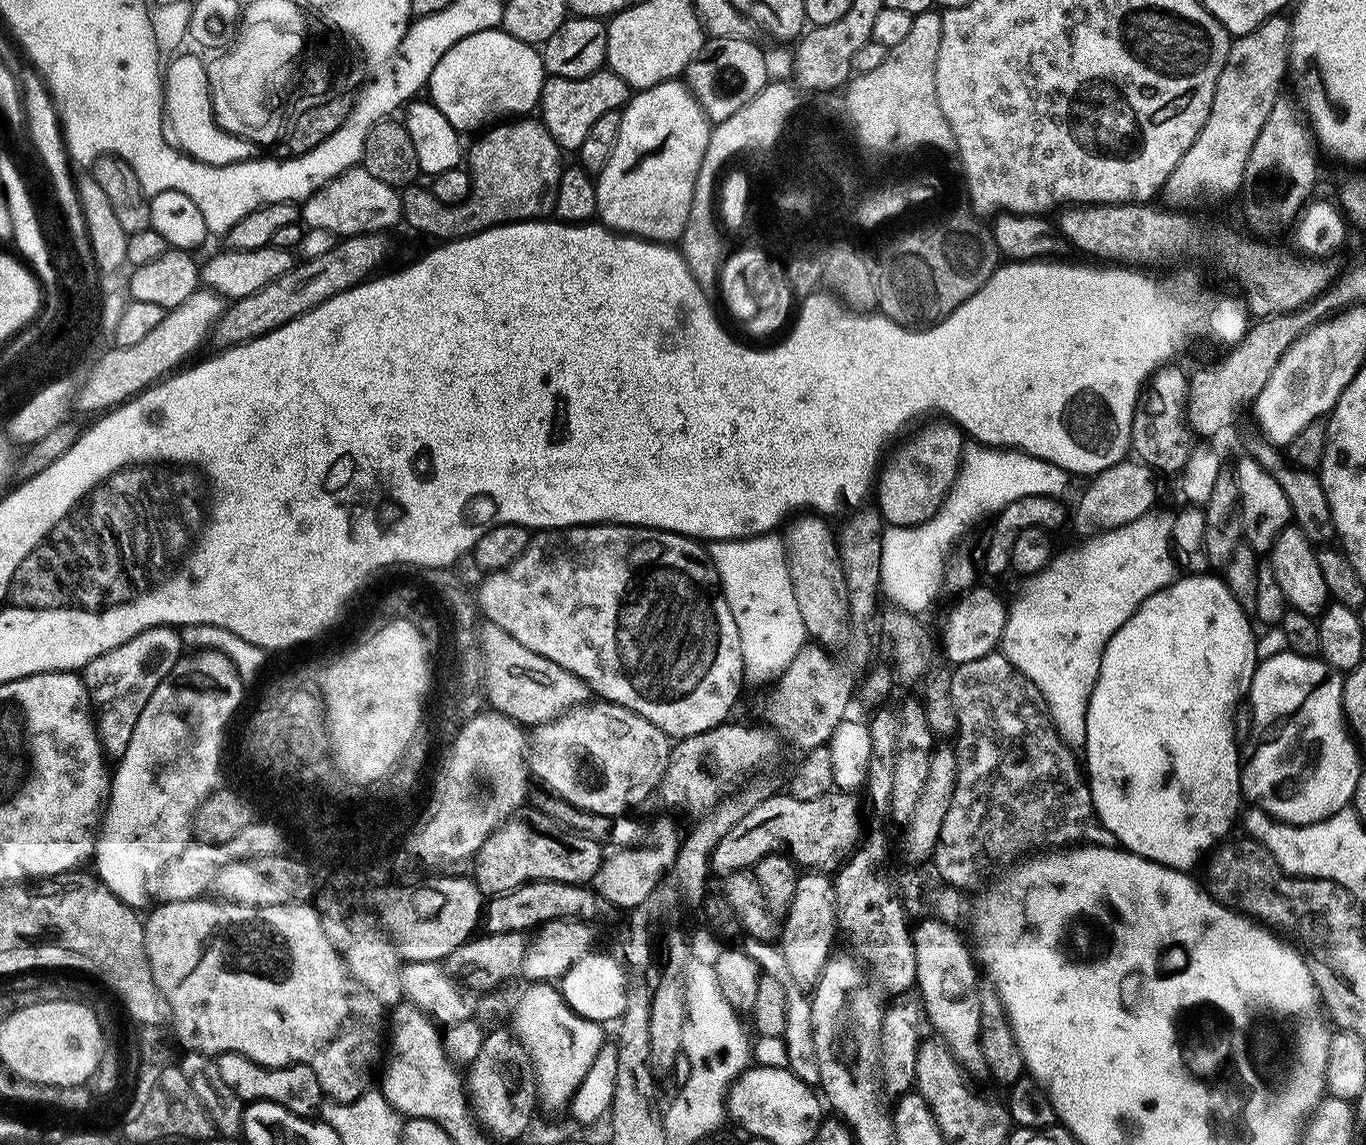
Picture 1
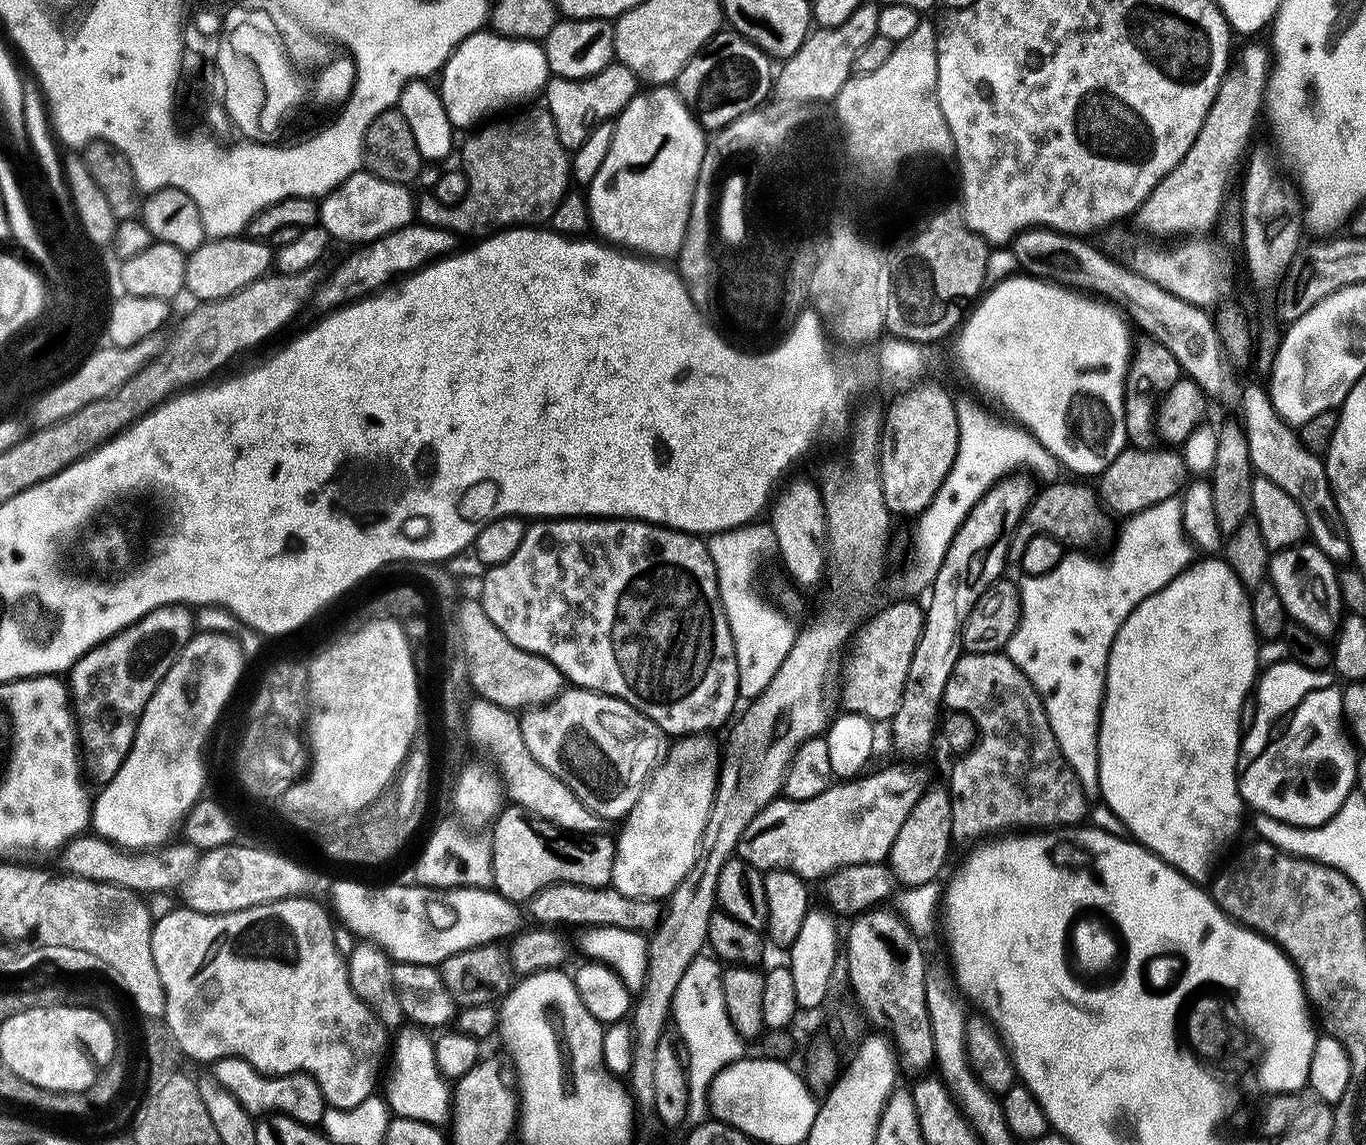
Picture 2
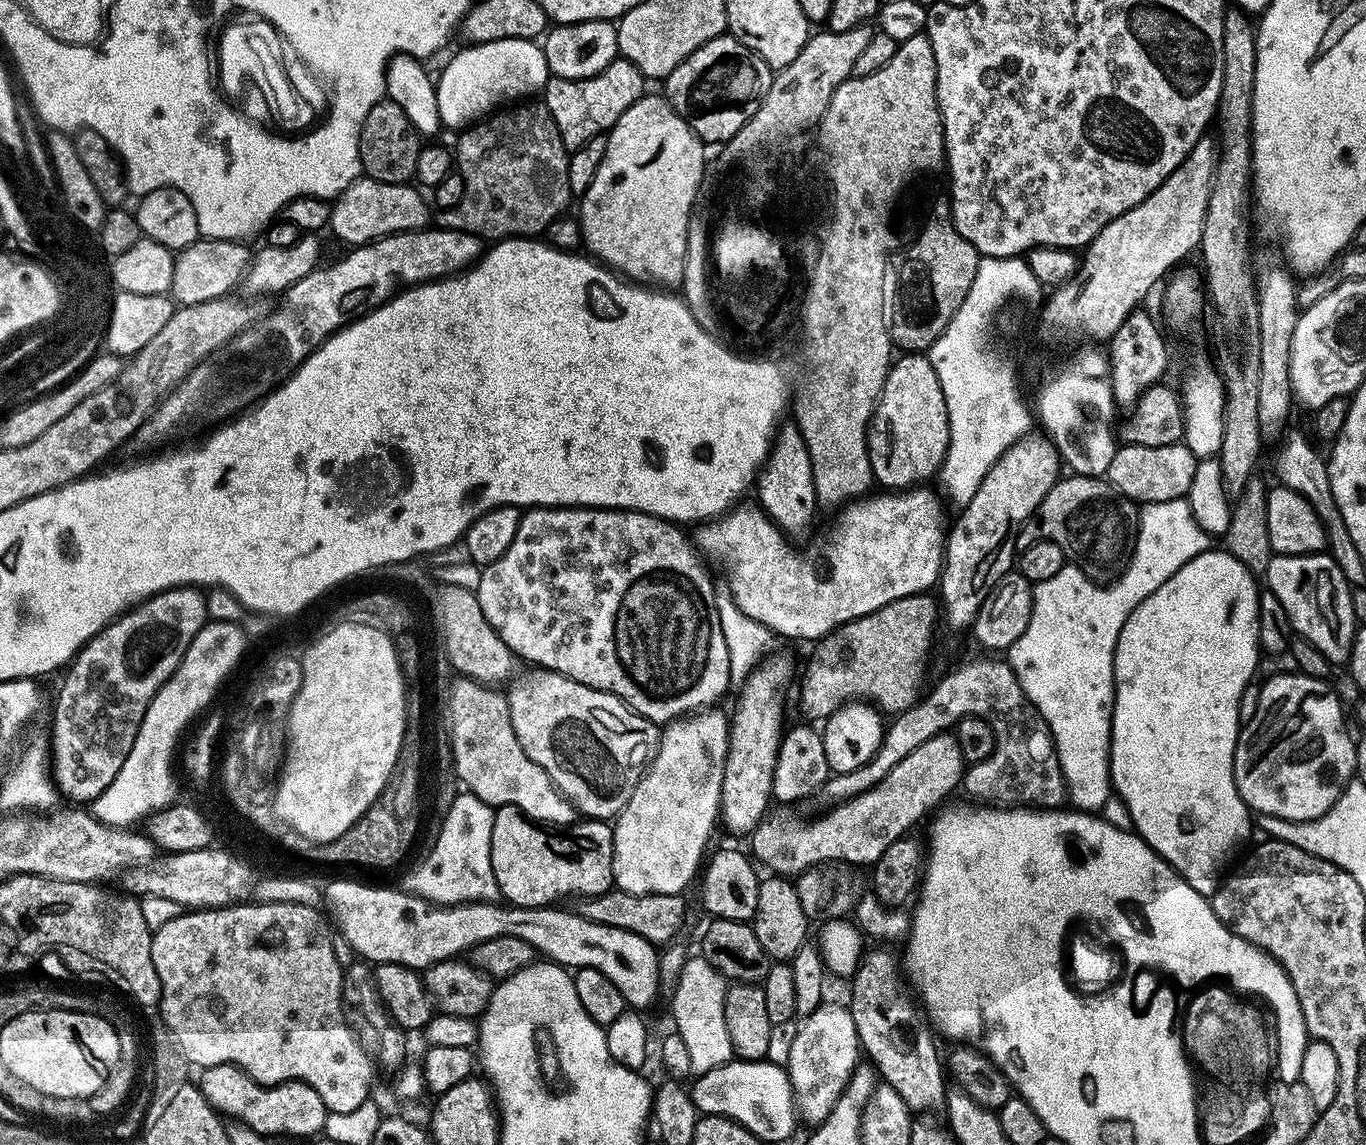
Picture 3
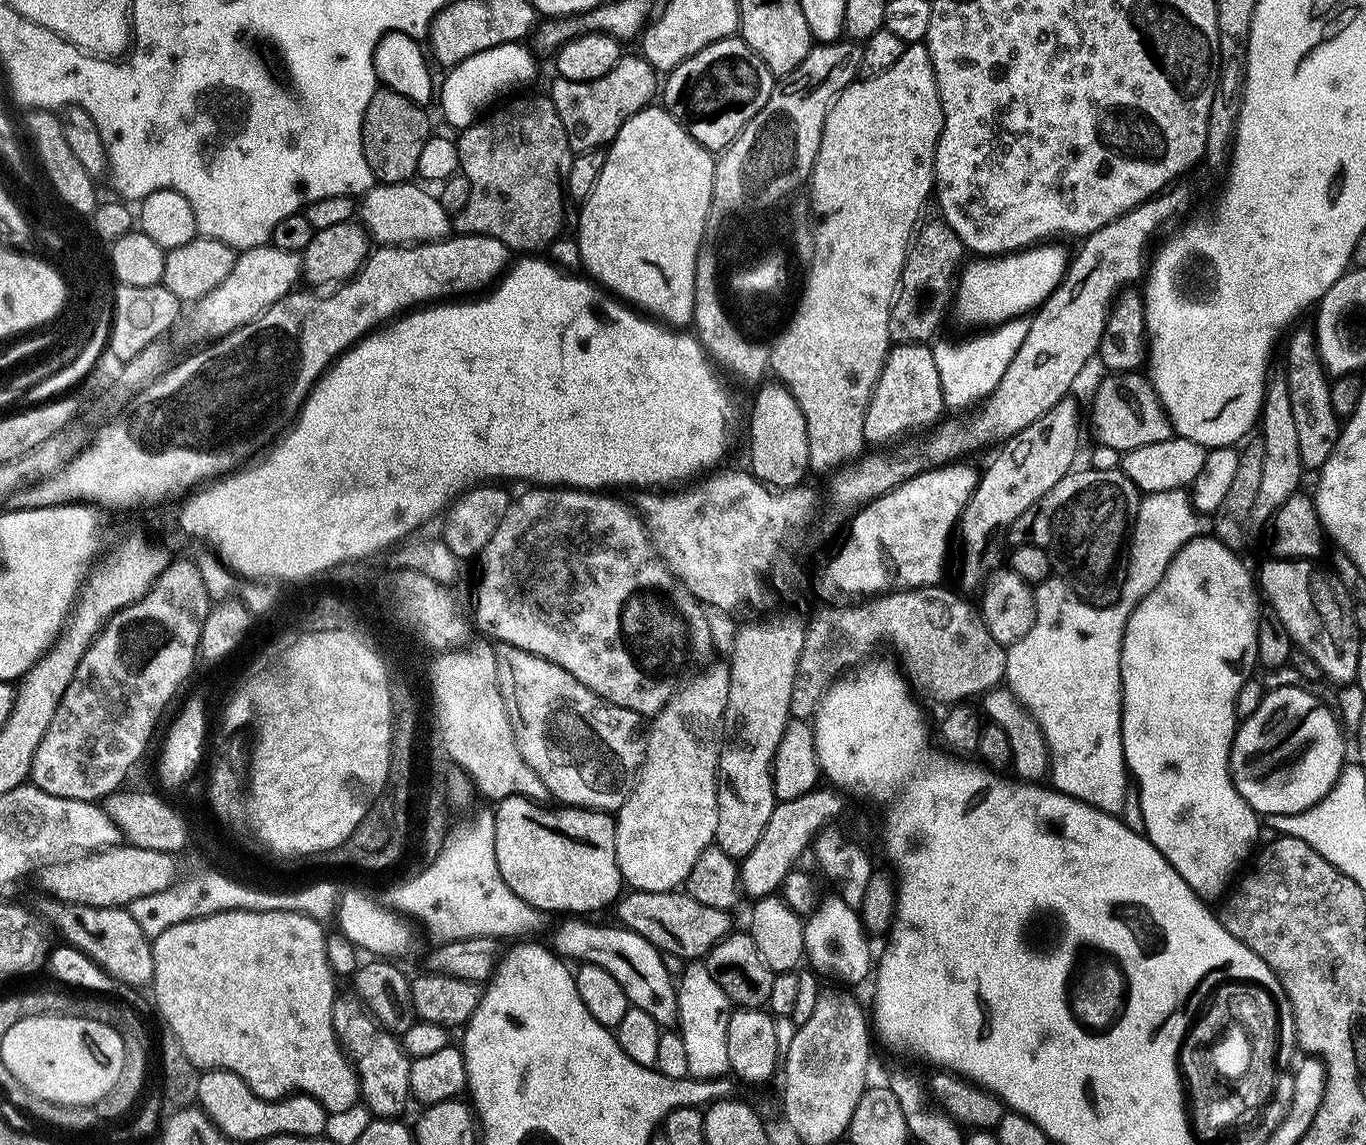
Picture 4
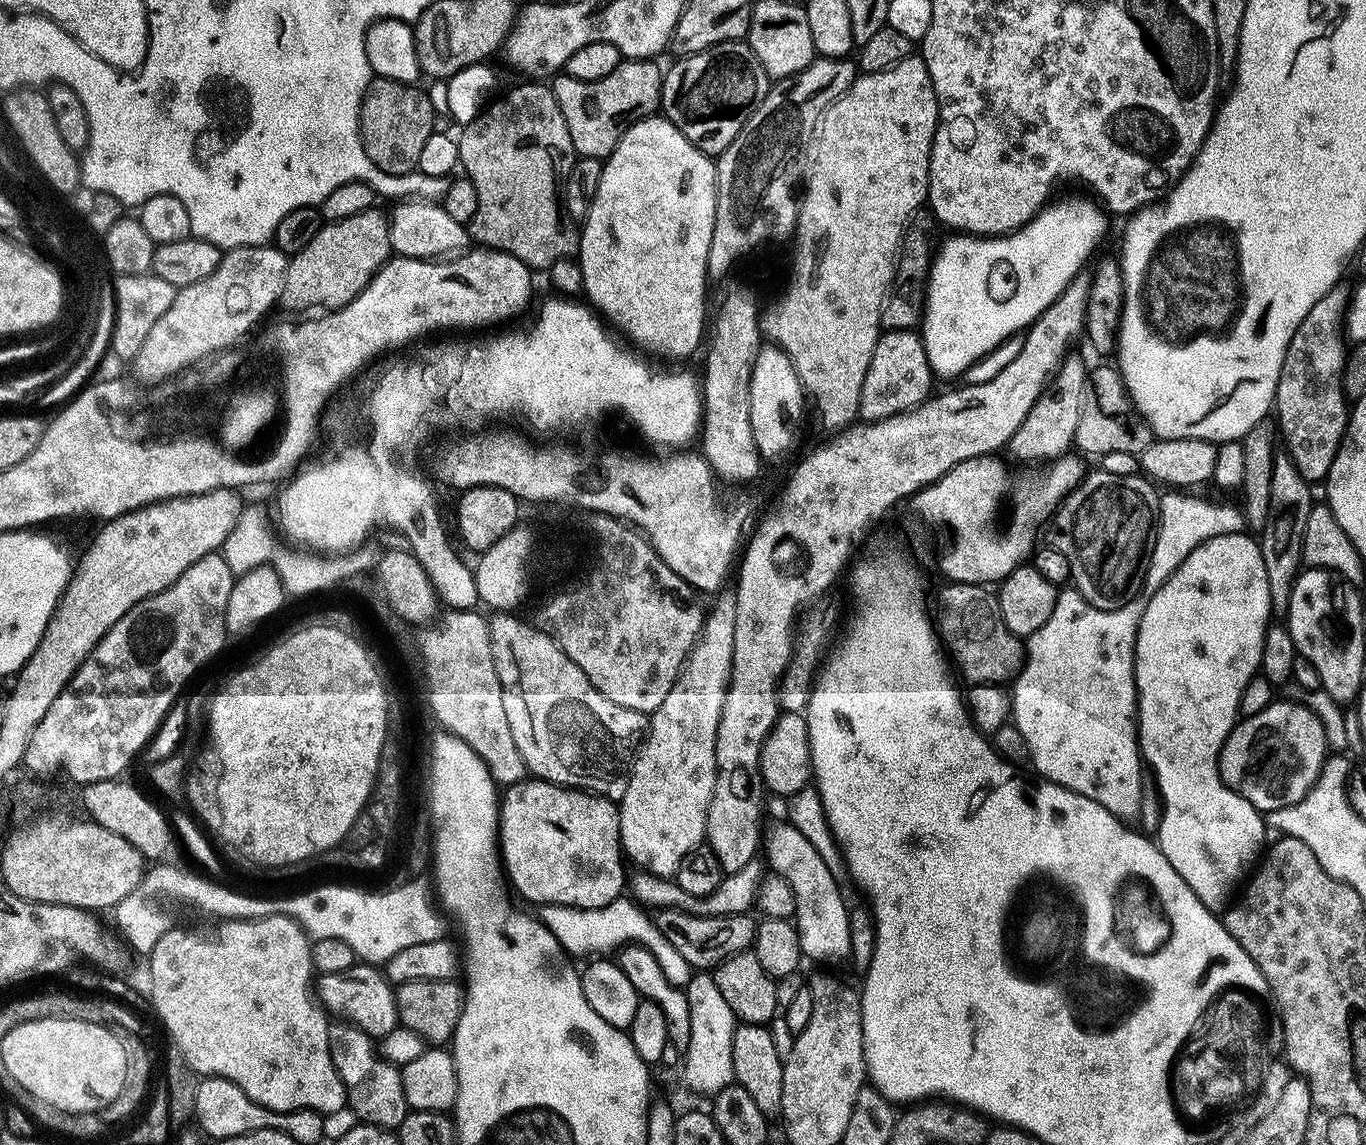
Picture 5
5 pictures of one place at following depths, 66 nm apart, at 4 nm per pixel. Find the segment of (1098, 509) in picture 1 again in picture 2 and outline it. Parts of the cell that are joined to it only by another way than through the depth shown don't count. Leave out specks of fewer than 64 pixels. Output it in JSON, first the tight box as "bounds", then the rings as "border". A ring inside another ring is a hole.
{"bounds":[1098,451,1190,518],"border":[[[1121,451],[1098,480],[1098,495],[1109,513],[1131,518],[1162,502],[1175,500],[1185,491],[1190,480],[1190,464],[1181,453],[1181,457],[1176,453],[1179,451],[1129,451]]]}

